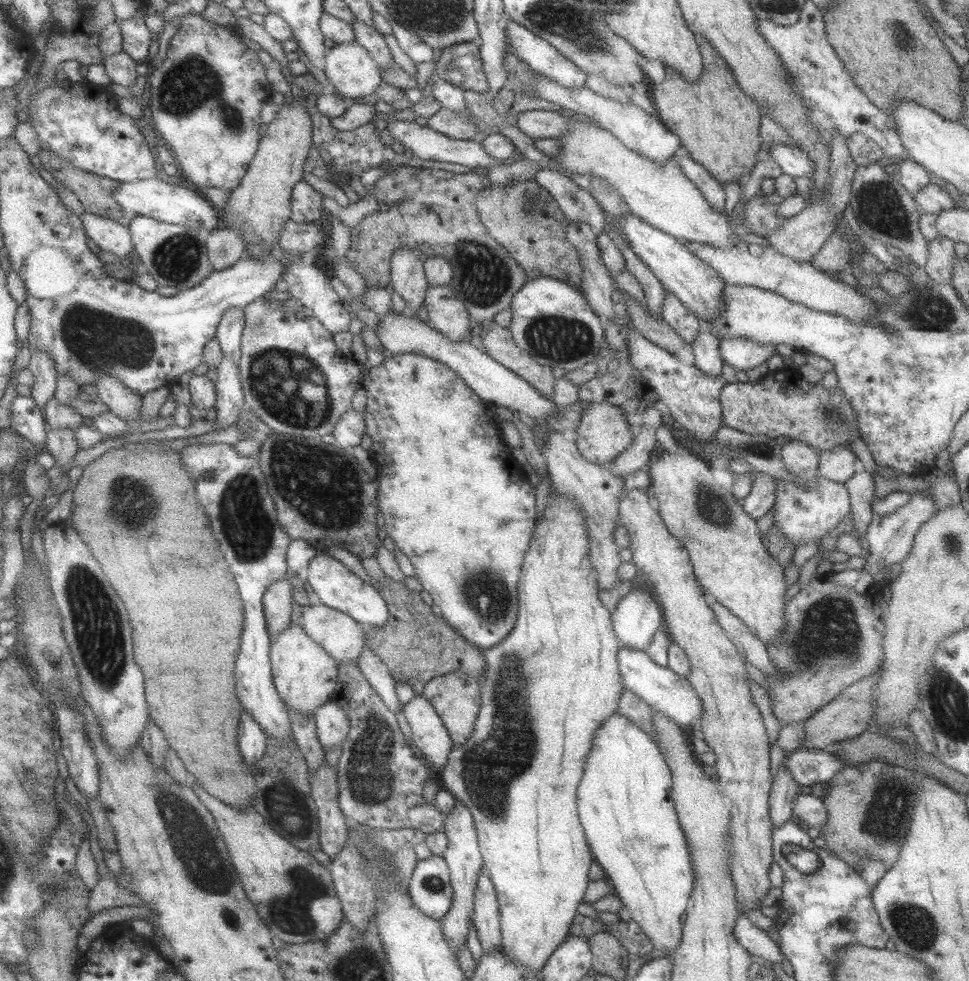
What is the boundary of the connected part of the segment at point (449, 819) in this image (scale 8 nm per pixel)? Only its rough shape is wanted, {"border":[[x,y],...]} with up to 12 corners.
{"border":[[471,813],[445,814],[442,857],[452,901],[437,921],[456,953],[465,944],[483,862]]}

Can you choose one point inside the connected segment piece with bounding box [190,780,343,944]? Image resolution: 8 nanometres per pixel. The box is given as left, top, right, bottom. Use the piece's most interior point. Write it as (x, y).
(294, 896)

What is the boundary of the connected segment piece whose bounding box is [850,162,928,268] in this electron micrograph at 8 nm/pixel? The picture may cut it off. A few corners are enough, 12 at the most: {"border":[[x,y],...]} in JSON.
{"border":[[877,162],[855,170],[857,226],[923,268],[919,207]]}

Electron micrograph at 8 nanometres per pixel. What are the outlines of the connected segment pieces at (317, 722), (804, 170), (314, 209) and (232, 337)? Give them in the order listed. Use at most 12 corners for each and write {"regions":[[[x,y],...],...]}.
{"regions":[[[333,698],[313,714],[324,752],[341,744],[347,717]],[[773,143],[768,157],[782,174],[809,178],[808,155],[787,143]],[[304,180],[293,186],[290,219],[313,223],[322,195]],[[228,308],[215,338],[222,356],[240,359],[244,309]]]}

